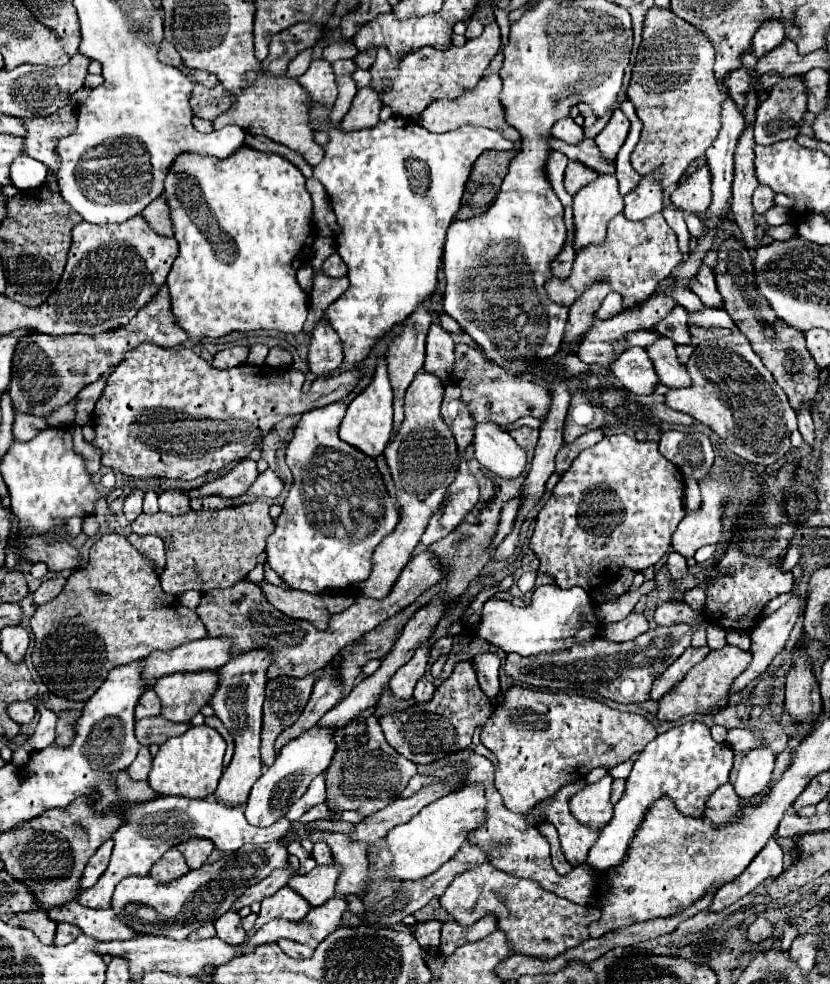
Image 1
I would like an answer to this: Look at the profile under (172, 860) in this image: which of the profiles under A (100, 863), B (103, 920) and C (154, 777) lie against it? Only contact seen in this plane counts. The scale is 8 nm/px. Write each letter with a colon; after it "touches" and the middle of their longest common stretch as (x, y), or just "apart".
A: apart
B: apart
C: apart

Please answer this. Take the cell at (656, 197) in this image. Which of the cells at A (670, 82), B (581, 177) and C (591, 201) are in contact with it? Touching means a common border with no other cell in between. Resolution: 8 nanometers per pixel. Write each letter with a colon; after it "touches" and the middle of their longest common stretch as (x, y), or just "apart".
A: touches (660, 177)
B: apart
C: touches (623, 203)

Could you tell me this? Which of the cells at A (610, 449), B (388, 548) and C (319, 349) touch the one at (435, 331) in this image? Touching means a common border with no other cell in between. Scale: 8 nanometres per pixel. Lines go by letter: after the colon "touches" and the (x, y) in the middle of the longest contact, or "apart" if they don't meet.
A: apart
B: touches (434, 375)
C: apart

